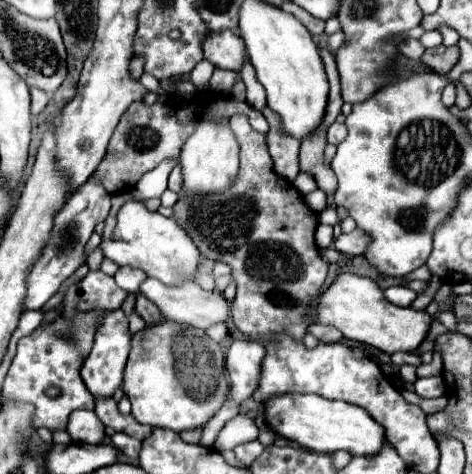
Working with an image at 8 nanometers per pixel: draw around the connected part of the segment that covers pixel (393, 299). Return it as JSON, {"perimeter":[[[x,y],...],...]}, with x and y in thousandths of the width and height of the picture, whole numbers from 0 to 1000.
{"perimeter":[[[828,603],[816,612],[816,629],[837,646],[871,646],[871,637],[883,629],[883,620],[858,603]]]}

